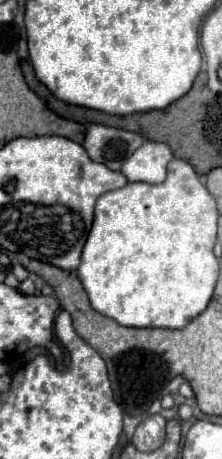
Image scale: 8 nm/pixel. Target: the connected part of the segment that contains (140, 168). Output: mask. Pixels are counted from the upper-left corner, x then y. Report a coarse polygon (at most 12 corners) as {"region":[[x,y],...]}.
{"region":[[147,140],[125,162],[129,182],[159,184],[173,152]]}

